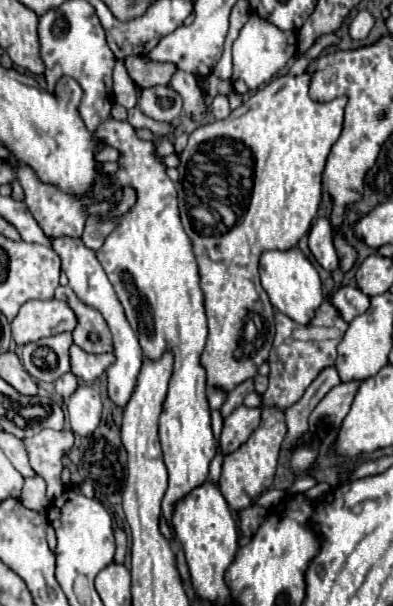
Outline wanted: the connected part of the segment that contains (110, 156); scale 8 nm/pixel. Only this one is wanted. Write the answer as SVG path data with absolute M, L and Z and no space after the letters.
M104 146L104 148L100 148L98 150L98 154L96 154L96 160L98 162L116 162L120 158L120 152L116 150L116 148L112 148L112 146Z

